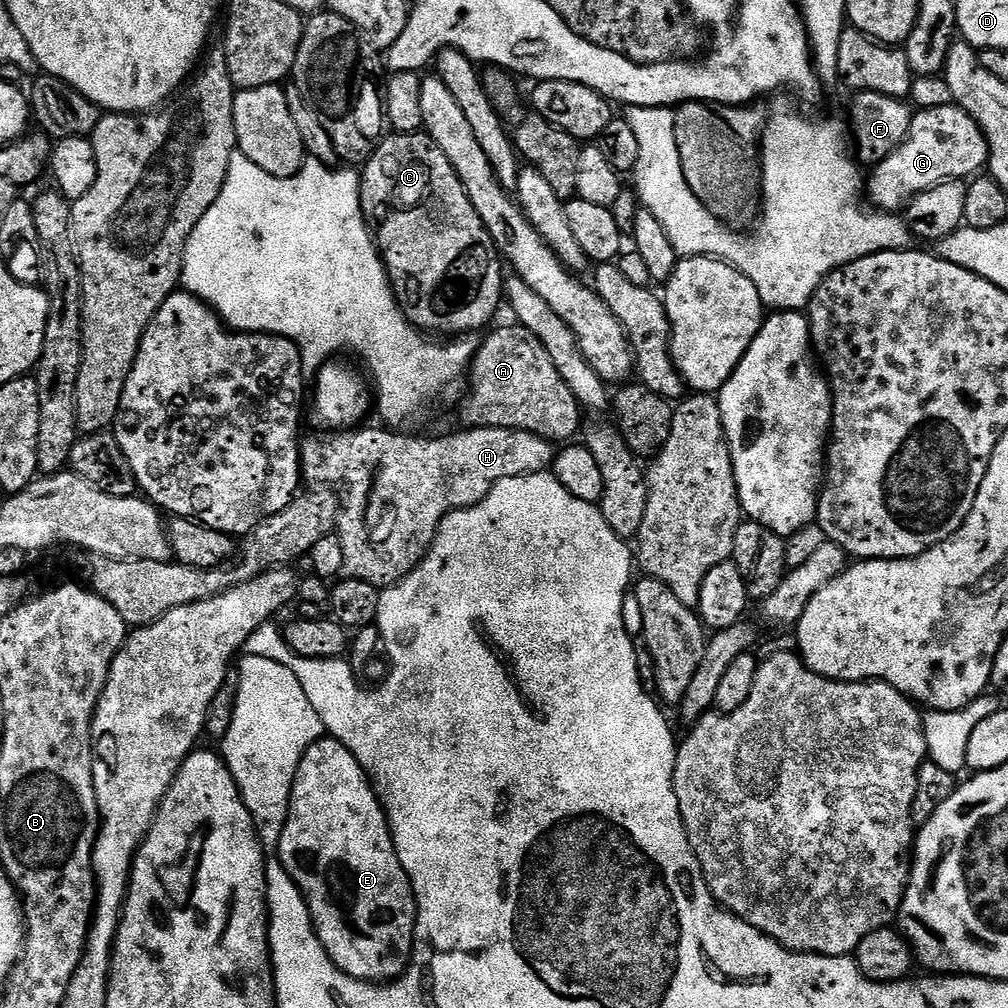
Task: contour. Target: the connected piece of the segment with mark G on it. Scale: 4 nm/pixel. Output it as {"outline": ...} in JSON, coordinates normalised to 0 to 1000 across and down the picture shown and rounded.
{"outline":[[[945,102],[927,109],[913,109],[906,114],[903,133],[897,139],[897,144],[864,168],[865,176],[860,176],[859,190],[865,193],[869,201],[866,203],[872,209],[889,212],[913,191],[942,179],[959,180],[967,176],[979,162],[980,139],[972,123],[966,121],[958,108]]]}

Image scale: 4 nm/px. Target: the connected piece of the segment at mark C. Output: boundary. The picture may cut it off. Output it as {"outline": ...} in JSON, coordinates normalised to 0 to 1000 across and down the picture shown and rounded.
{"outline":[[[420,130],[415,131],[399,131],[396,133],[385,133],[377,140],[377,144],[373,147],[373,152],[365,159],[365,162],[360,164],[359,174],[357,177],[357,207],[361,209],[361,216],[365,219],[366,227],[372,237],[373,245],[377,248],[377,256],[381,260],[381,266],[385,270],[385,279],[389,282],[389,291],[393,294],[393,298],[397,302],[397,307],[401,309],[401,314],[413,325],[422,331],[428,331],[433,335],[455,335],[465,331],[472,331],[475,325],[483,326],[488,316],[492,313],[492,309],[495,308],[496,302],[498,306],[498,299],[502,294],[502,262],[496,253],[496,249],[492,247],[492,242],[486,236],[486,232],[482,228],[482,224],[478,220],[478,216],[474,216],[474,208],[470,208],[470,200],[466,200],[466,196],[462,192],[462,188],[458,185],[458,181],[454,177],[454,173],[450,169],[450,165],[446,165],[446,157],[442,157],[442,153],[438,153],[438,149],[431,142],[429,136],[422,133]]]}

